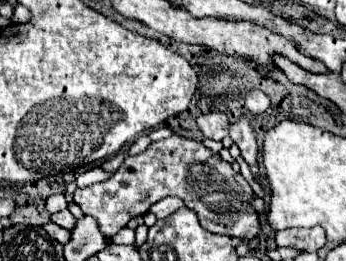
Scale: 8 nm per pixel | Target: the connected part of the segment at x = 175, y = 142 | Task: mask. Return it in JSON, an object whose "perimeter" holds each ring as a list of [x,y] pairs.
{"perimeter":[[[180,135],[152,141],[146,151],[126,157],[122,167],[108,181],[76,189],[74,201],[86,215],[98,219],[106,237],[112,237],[126,227],[132,217],[148,213],[156,201],[168,195],[180,197],[186,207],[194,209],[200,225],[210,233],[222,233],[246,241],[260,235],[260,219],[252,207],[254,193],[242,173],[236,173],[228,161],[206,149],[200,141]]]}

